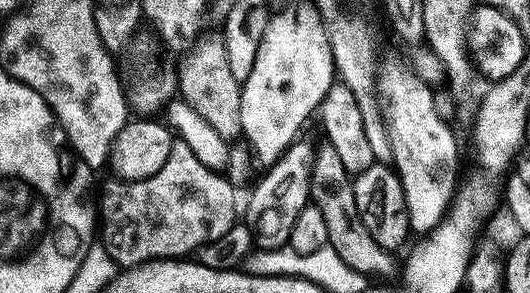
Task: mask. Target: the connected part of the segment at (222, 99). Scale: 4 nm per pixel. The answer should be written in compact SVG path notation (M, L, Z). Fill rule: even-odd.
M201 33L196 43L188 50L188 55L178 68L178 94L218 136L225 140L240 138L242 126L242 108L240 107L240 92L242 83L236 79L234 72L230 72L230 60L226 60L226 44L223 33Z

